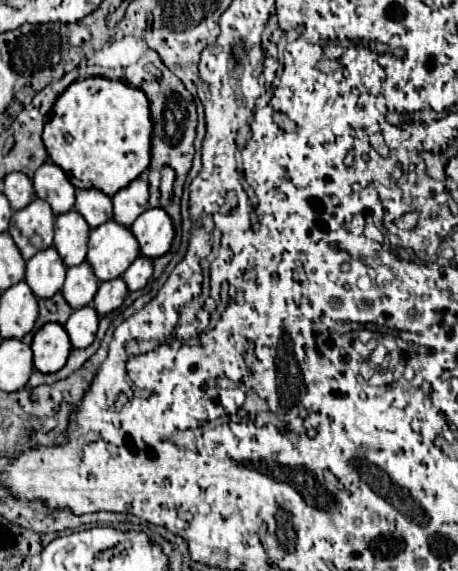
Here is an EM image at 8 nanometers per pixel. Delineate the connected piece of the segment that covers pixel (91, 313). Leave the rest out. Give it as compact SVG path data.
M84 306L78 308L70 314L68 322L64 324L70 342L74 348L86 348L94 342L96 338L96 330L98 330L98 312L94 310L94 306Z

